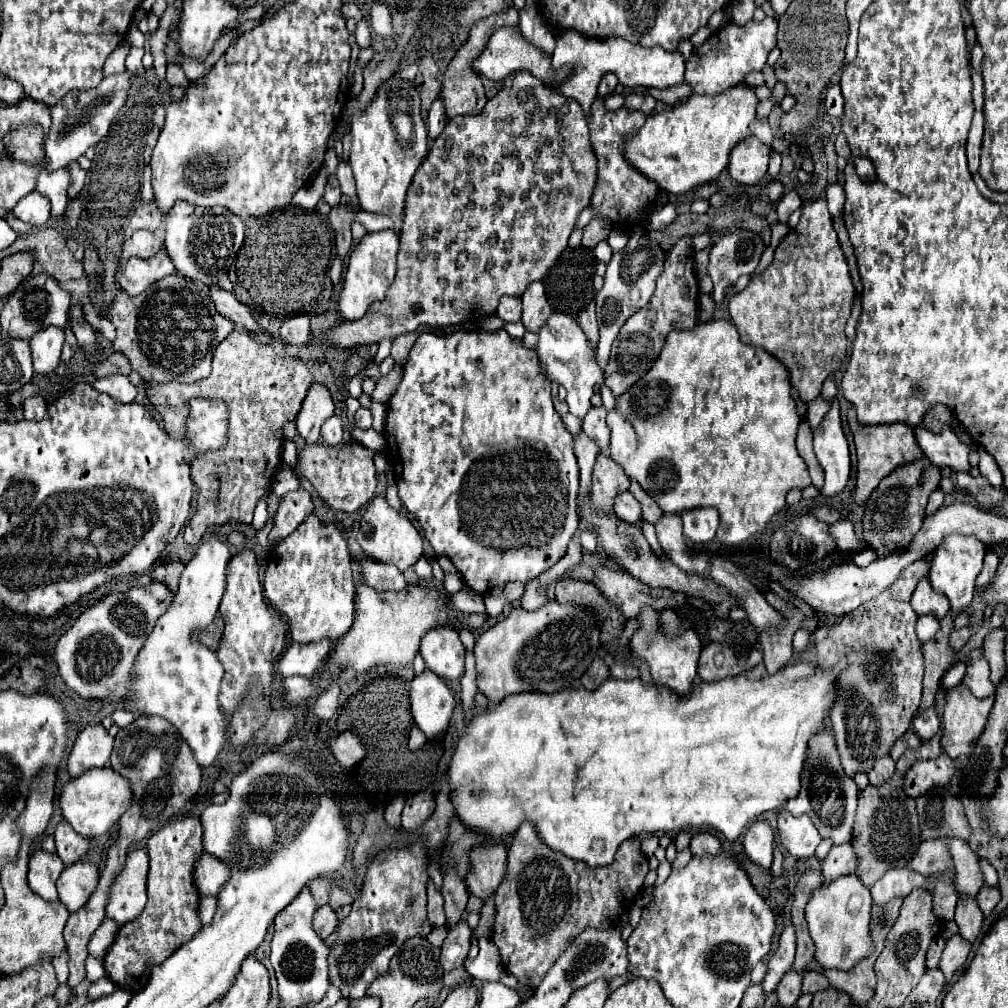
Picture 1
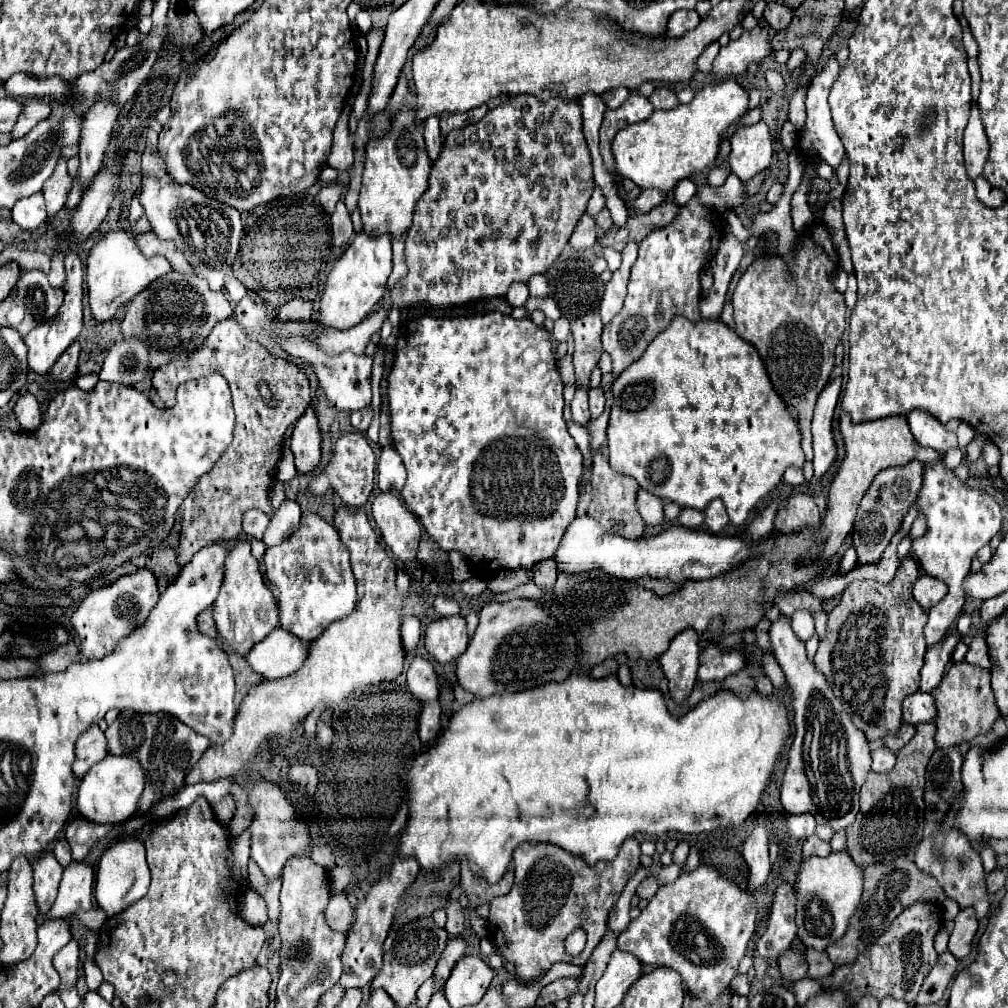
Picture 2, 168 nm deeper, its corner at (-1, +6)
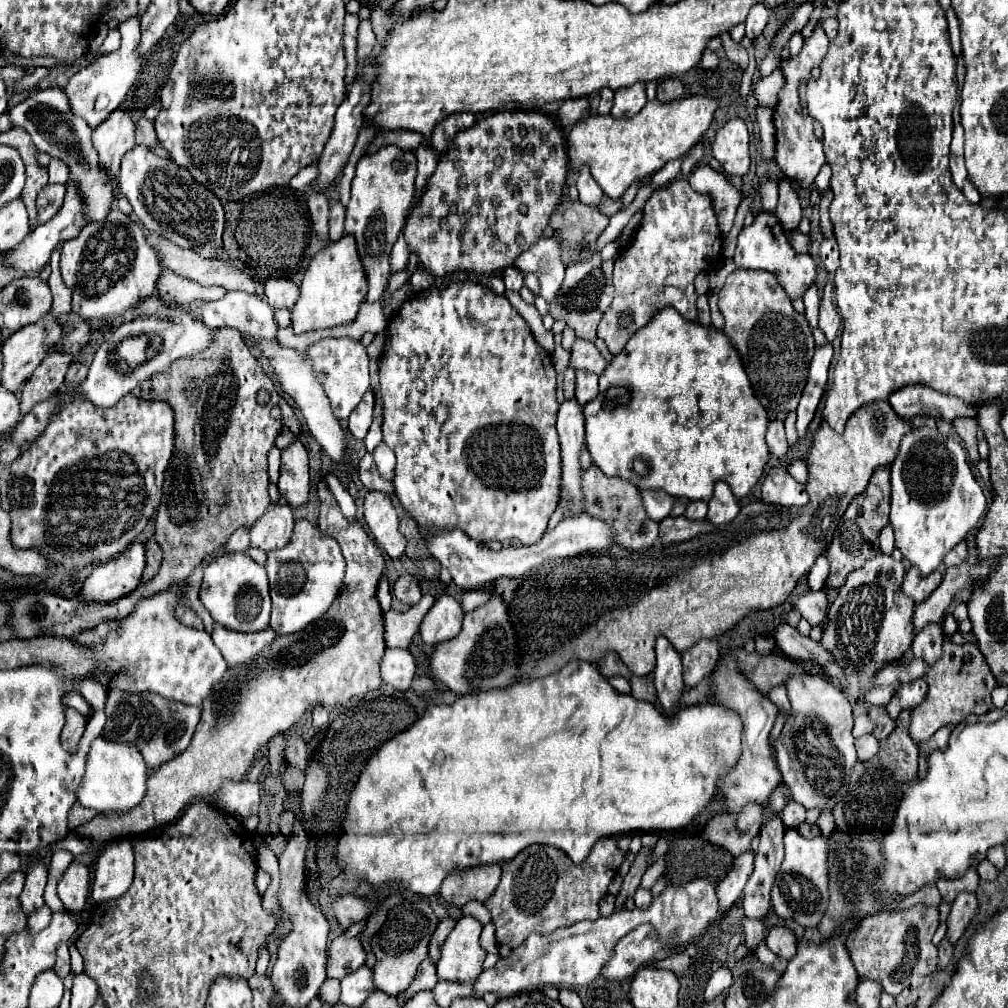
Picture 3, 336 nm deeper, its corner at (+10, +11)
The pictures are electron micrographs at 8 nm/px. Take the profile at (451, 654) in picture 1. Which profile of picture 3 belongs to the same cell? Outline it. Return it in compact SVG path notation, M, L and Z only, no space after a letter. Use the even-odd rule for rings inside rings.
M442 595L440 599L436 599L432 609L422 619L420 635L424 643L438 645L460 633L462 619L464 619L462 605L452 595Z

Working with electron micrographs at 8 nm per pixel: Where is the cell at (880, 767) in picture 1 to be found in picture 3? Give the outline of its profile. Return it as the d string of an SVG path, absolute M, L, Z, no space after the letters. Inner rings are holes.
M862 735L856 739L856 753L860 761L868 761L876 755L878 751L878 741L874 735Z

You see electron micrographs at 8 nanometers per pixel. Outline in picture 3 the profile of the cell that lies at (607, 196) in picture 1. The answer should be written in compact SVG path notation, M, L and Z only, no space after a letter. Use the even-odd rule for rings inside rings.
M634 83L630 87L622 87L616 91L614 97L614 107L610 111L612 117L634 117L644 105L648 103L646 99L646 87L644 83Z

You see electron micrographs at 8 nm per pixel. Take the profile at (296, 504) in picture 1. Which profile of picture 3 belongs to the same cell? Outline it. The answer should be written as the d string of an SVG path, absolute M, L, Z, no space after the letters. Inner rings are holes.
M272 505L250 527L252 547L260 547L264 551L272 551L272 549L284 547L290 541L292 527L294 527L292 509L288 505Z

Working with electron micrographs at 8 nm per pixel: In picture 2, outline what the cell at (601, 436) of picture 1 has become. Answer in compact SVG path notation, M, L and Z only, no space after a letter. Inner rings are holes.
M591 388L589 390L589 412L591 412L591 418L599 418L603 408L605 408L603 390L601 388Z

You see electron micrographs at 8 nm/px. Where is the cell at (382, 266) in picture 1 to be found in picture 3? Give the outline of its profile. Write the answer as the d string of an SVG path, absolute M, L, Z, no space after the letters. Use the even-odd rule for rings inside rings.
M344 235L340 241L320 249L308 263L300 285L300 297L290 311L292 331L300 335L354 321L360 305L366 299L366 291L368 291L368 281L360 265L356 241L352 235Z

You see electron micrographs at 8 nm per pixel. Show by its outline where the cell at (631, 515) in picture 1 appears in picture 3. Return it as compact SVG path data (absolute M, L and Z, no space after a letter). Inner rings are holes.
M656 489L656 491L642 491L642 503L644 503L644 509L646 509L650 519L662 521L664 517L670 515L672 505L674 505L674 497L670 493L660 491L660 489Z

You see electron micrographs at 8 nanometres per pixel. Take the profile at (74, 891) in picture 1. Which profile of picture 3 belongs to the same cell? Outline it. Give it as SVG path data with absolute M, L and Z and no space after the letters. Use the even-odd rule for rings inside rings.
M70 863L58 881L58 897L68 913L80 913L90 891L90 869L80 863Z

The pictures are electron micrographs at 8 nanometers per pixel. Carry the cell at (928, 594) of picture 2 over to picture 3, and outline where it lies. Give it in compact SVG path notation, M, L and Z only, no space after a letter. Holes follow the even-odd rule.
M910 567L906 571L906 577L904 577L904 583L902 583L902 591L914 599L914 603L918 605L920 601L924 601L934 589L936 585L940 585L942 581L942 569L936 569L932 571L930 575L922 577L920 571L916 567Z

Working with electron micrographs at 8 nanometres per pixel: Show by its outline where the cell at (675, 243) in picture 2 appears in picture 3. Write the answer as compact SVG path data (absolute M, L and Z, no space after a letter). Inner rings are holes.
M686 179L654 191L644 205L644 217L630 245L614 263L616 297L598 325L598 337L606 341L612 355L618 355L626 341L644 327L662 307L672 305L684 319L696 321L694 277L716 267L722 255L722 233L708 193L696 193Z

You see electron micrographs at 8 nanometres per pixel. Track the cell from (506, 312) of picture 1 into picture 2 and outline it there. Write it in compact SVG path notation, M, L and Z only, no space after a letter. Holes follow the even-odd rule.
M513 282L513 284L509 286L507 296L505 296L505 300L509 302L509 306L513 306L513 308L521 308L527 298L529 298L529 290L527 290L527 286L521 284L521 282Z

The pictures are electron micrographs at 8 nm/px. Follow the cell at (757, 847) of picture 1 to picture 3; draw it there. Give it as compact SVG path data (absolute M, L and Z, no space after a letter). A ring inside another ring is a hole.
M744 853L734 861L732 871L716 887L720 911L728 911L736 903L736 899L742 895L744 885L748 883L752 869L754 869L754 855L752 853Z

